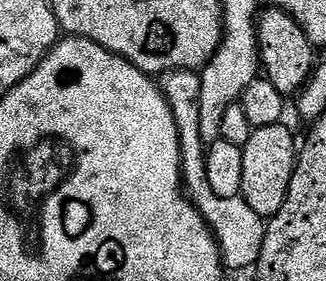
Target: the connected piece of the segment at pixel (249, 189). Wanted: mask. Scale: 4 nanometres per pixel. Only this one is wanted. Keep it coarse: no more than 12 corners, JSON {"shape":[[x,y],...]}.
{"shape":[[287,123],[253,128],[240,196],[254,214],[282,210],[298,140]]}

